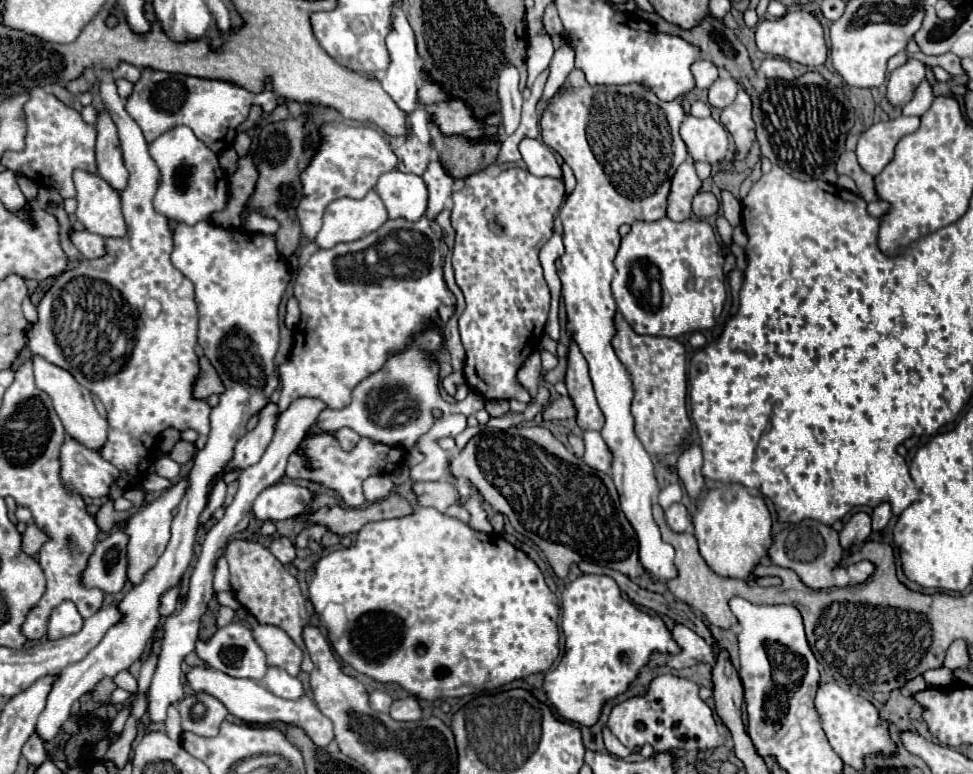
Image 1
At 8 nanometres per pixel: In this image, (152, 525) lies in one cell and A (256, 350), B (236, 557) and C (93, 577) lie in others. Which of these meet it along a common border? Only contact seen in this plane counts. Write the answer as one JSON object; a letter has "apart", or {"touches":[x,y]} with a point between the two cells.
{"A":{"touches":[161,553]},"B":"apart","C":{"touches":[127,551]}}

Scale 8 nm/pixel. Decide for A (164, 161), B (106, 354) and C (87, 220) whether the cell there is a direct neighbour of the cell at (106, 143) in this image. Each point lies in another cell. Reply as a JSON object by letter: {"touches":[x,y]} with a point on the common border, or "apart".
{"A":"apart","B":{"touches":[120,147]},"C":{"touches":[107,183]}}

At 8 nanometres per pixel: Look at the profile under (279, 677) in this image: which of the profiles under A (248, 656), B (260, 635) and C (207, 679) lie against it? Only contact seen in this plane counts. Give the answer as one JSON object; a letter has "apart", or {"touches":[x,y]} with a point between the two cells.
{"A":{"touches":[264,674]},"B":{"touches":[283,669]},"C":{"touches":[279,695]}}

